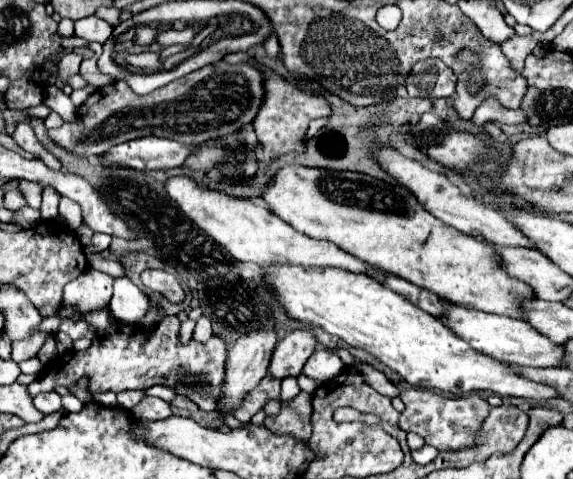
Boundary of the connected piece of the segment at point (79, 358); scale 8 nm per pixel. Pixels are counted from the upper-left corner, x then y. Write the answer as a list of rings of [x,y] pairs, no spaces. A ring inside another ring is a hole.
[[[166,318],[154,328],[154,332],[148,332],[140,326],[126,326],[116,322],[108,332],[96,332],[88,350],[70,350],[58,356],[52,364],[46,364],[38,380],[28,384],[28,394],[30,398],[34,398],[36,394],[50,392],[58,386],[72,388],[82,378],[88,378],[90,394],[106,390],[146,390],[150,386],[162,384],[176,388],[180,396],[190,398],[202,410],[214,412],[216,396],[220,396],[220,380],[224,378],[224,360],[228,354],[226,346],[222,340],[216,338],[210,338],[206,344],[198,344],[192,340],[190,344],[182,346],[176,340],[178,324],[178,318]]]

